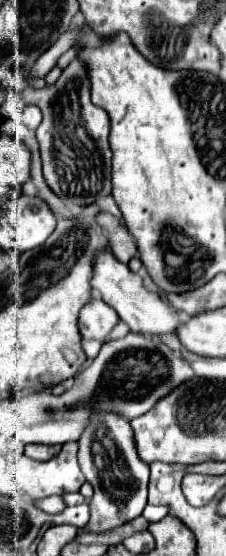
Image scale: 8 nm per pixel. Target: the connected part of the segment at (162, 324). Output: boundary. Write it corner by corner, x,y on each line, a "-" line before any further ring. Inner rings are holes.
99,252
95,258
95,274
91,280
91,286
99,290
101,300
109,304
119,318
131,328
131,332
141,332
145,336
163,336
163,334
175,334
179,328
179,316
175,310
169,308
169,304
157,294
145,290
141,276
131,272
129,266
121,264
111,252

